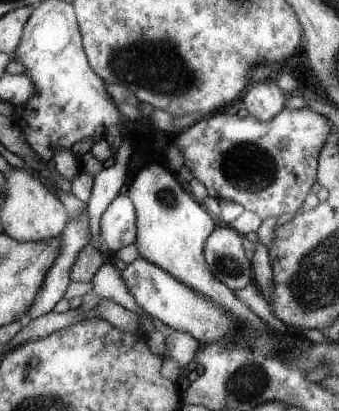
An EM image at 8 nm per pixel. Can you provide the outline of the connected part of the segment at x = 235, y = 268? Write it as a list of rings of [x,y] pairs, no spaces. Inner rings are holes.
[[[229,225],[218,226],[204,249],[209,270],[232,291],[251,283],[251,261],[243,251],[243,237]]]

